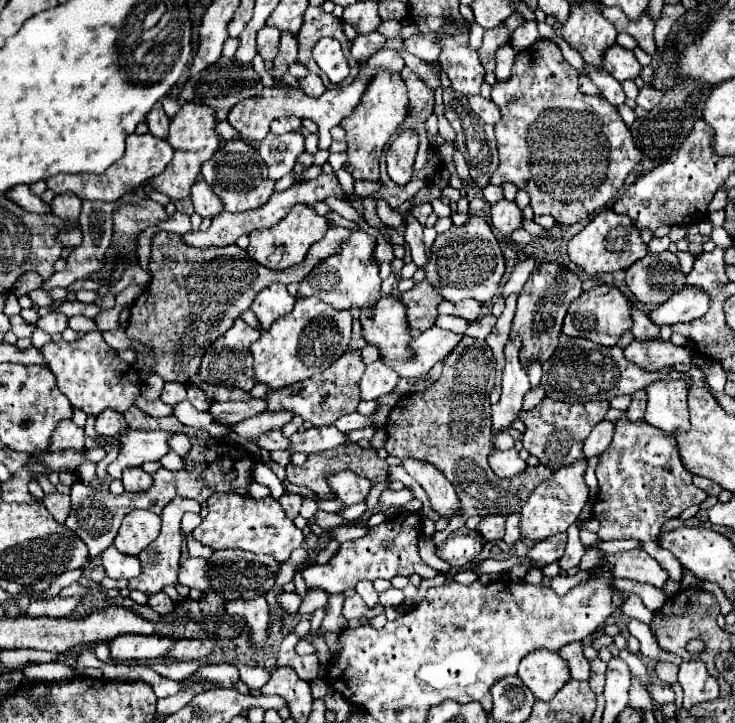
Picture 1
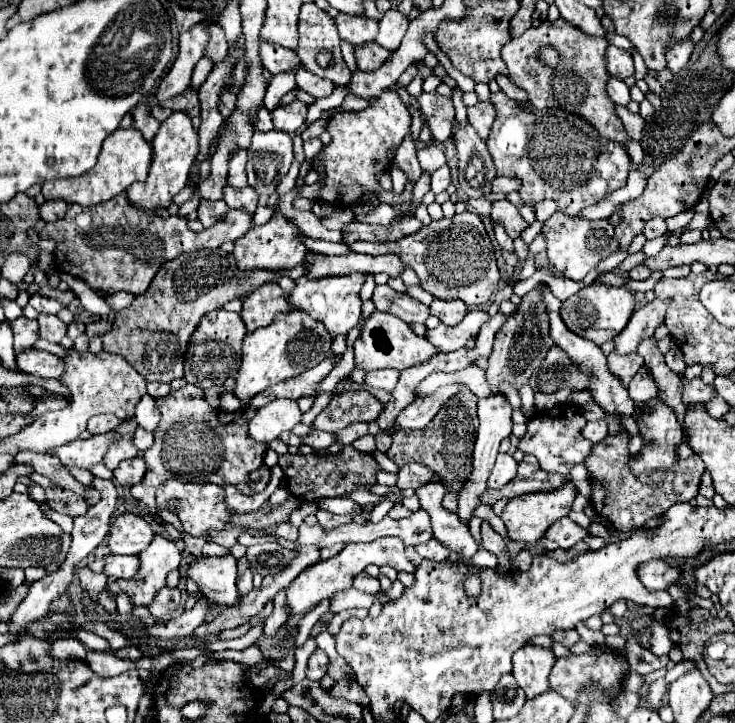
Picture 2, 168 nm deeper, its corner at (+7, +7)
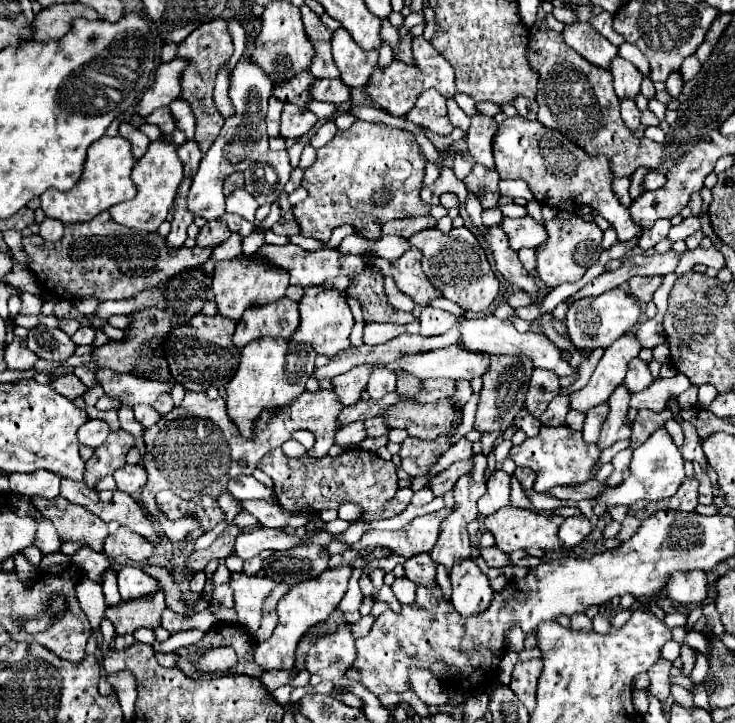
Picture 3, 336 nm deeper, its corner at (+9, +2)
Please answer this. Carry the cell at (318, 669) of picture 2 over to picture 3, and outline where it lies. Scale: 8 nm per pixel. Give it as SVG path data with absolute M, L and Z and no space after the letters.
M342 624L332 634L324 634L306 654L306 670L322 676L322 680L336 682L346 674L356 658L350 624Z

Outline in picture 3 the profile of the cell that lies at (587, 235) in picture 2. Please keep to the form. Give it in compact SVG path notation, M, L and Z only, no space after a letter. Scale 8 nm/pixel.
M574 214L570 218L556 216L554 220L546 222L548 238L544 246L538 248L538 258L536 258L536 270L540 274L540 280L556 288L564 282L576 282L584 276L584 272L598 260L600 248L602 248L602 230L594 222L586 222L582 216Z

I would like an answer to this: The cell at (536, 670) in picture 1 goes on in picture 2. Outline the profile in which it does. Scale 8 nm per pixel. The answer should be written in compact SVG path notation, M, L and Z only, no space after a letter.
M524 645L512 657L512 675L518 687L524 689L526 697L532 699L548 691L548 675L552 671L556 657L552 649L542 649L534 645Z

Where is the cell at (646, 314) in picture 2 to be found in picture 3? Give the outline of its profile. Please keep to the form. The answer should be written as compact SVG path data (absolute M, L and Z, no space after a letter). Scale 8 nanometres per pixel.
M624 334L612 346L608 346L588 386L570 394L572 408L580 412L588 412L592 406L606 402L608 394L618 384L624 382L624 376L628 372L628 362L638 356L640 348L642 346L634 334Z

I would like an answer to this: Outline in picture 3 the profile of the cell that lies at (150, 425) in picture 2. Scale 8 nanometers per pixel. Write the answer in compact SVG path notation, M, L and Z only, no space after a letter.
M140 404L140 406L134 406L132 408L134 410L134 416L136 416L136 420L142 424L142 426L146 426L146 428L150 428L150 426L154 426L162 416L152 408L152 406L148 406L148 404Z

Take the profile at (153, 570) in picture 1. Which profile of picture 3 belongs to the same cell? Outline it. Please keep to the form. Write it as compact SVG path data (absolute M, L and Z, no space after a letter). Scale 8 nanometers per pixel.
M158 590L154 596L136 598L136 600L108 606L106 618L114 622L116 634L132 634L140 626L146 626L146 628L158 626L160 614L164 608L166 608L164 592Z

